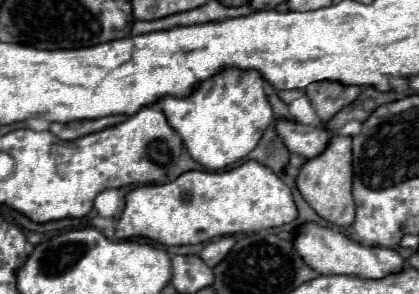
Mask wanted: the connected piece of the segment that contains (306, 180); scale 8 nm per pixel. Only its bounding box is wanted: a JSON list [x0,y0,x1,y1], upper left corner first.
[297,135,355,227]

